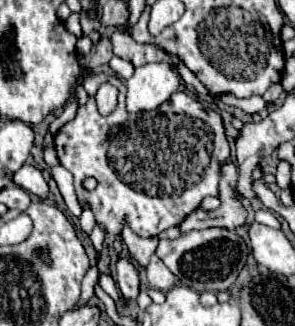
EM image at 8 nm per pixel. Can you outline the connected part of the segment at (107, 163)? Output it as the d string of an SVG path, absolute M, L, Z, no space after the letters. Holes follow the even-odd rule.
M88 74L82 80L82 86L90 100L86 106L78 108L76 118L64 124L54 136L54 148L60 164L74 176L74 190L80 204L90 204L96 222L108 234L118 236L124 224L128 224L142 238L158 236L160 232L178 226L206 196L218 196L218 170L212 162L216 156L222 166L230 155L214 152L216 130L222 130L222 122L216 112L204 108L202 102L188 94L172 96L160 108L142 112L142 118L142 114L126 110L126 86L114 74ZM102 82L110 82L120 90L118 106L108 116L102 116L94 102L94 94ZM184 136L190 136L192 154L176 152L176 142L184 142ZM86 176L94 176L98 180L94 192L82 188L82 180Z

